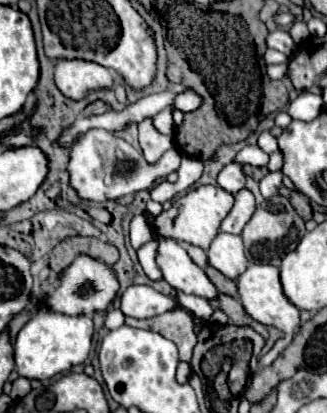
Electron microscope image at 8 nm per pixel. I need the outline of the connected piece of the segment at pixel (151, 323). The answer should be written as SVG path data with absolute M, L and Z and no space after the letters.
M179 307L175 311L151 317L151 319L133 319L127 317L125 323L129 327L137 327L137 329L149 329L155 331L159 335L163 335L165 339L173 341L179 349L179 359L191 359L191 351L195 347L195 331L193 331L193 315Z

